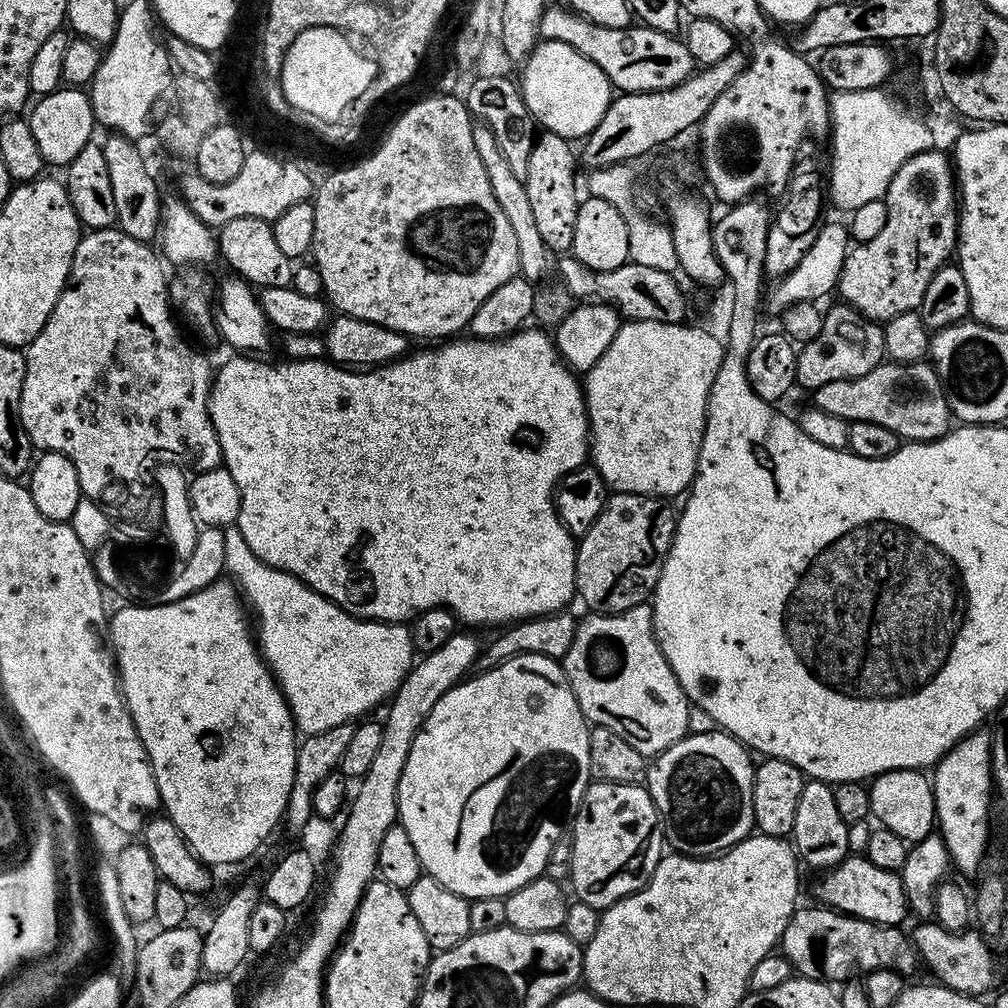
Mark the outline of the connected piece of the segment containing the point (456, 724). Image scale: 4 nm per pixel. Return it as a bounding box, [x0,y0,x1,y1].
[396,652,593,901]

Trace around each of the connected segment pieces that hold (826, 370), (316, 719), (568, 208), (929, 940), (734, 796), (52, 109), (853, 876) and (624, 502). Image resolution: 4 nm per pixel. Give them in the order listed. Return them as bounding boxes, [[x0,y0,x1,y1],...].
[[796,302,885,390],[223,527,414,734],[524,131,580,254],[912,920,998,995],[646,730,754,856],[26,86,97,166],[818,854,910,926],[576,492,677,614]]

